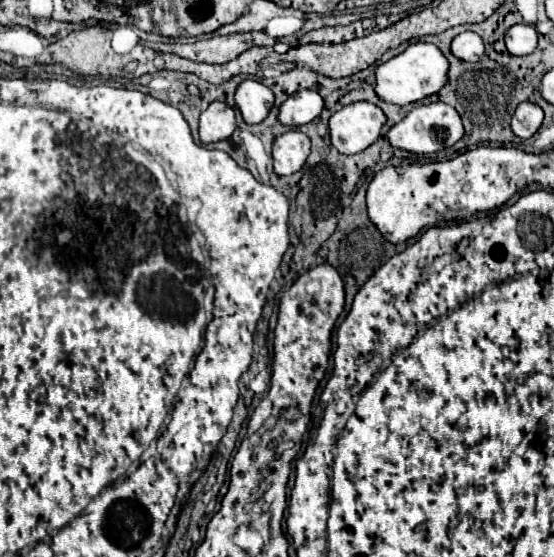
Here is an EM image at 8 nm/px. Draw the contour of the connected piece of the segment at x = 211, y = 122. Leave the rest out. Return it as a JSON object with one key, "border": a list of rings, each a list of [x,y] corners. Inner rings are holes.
{"border":[[[213,102],[207,110],[201,112],[199,136],[203,144],[213,144],[227,140],[235,132],[235,112],[223,102]]]}

